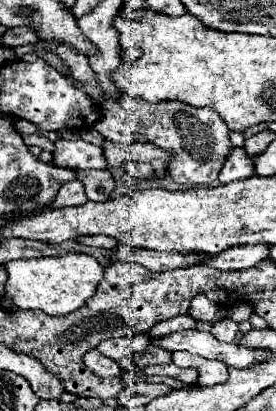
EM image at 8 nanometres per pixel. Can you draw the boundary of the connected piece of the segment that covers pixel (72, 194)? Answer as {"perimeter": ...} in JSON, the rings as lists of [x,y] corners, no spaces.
{"perimeter":[[[73,179],[69,183],[63,183],[63,187],[59,189],[53,205],[49,205],[47,208],[51,207],[67,207],[67,205],[83,205],[87,201],[85,197],[85,191],[83,191],[83,183],[79,179]]]}

